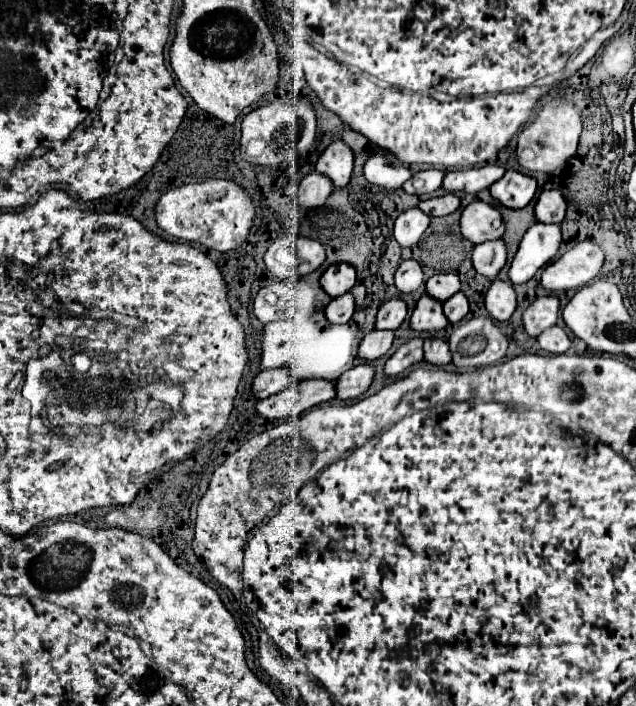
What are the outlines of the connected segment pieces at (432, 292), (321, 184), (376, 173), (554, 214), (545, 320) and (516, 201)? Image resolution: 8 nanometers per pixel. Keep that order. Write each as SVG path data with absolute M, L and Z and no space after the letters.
M434 274L426 282L426 294L438 302L446 302L460 290L460 278L456 274Z
M310 172L308 176L304 176L304 180L300 182L300 190L298 190L298 200L300 200L300 208L302 210L314 210L314 208L322 208L328 200L332 192L330 180L322 178L322 174Z
M372 154L368 162L364 164L364 178L384 190L398 190L406 180L410 180L412 172L408 166L402 166L400 162L388 162L384 154Z
M558 190L542 192L534 206L536 222L544 224L560 224L564 220L564 212L566 212L566 200Z
M548 294L548 296L538 296L522 314L522 324L528 336L536 338L538 334L542 334L546 328L556 324L558 318L558 296Z
M508 170L502 180L494 182L490 186L490 194L494 200L498 200L506 208L520 210L534 198L536 192L536 180L530 176L524 176L520 172Z

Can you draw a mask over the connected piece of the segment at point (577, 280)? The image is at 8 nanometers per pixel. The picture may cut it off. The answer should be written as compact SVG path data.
M578 242L572 250L548 264L542 272L542 286L548 292L566 292L586 286L602 268L604 254L592 242Z

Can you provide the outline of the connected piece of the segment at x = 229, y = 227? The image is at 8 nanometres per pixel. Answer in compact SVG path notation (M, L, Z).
M204 180L178 186L162 194L154 216L156 224L178 240L196 242L212 250L228 252L246 240L254 218L254 204L250 196L230 180Z

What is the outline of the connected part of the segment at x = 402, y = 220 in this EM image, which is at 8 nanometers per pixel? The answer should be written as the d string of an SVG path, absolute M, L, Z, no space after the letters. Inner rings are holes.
M410 208L396 218L394 238L400 246L414 246L422 238L428 224L430 224L430 216L422 214L422 210L418 208Z

